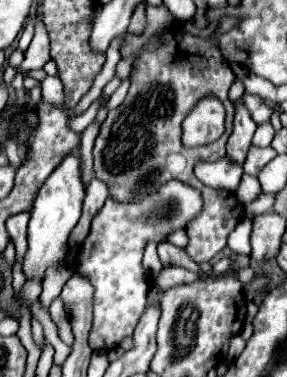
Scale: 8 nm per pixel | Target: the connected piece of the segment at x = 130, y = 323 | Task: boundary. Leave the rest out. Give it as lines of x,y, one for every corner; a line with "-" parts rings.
170,180
170,182
162,184
162,188
158,188
156,192
150,192
142,200
118,202
114,198
108,198
104,202
104,208
100,208
100,212
92,218
90,232
88,232
86,240
82,242
82,248
80,248
80,254
76,260
76,264
78,264
76,272
82,272
94,286
94,320
92,320
92,330
88,334
88,344
92,350
110,352
124,338
132,336
134,326
146,306
146,288
150,288
148,272
142,266
142,254
144,254
146,244
148,242
156,242
156,244
166,242
166,238
172,232
184,230
186,224
190,220
194,220
194,216
198,216
198,212
202,212
202,194
196,188
182,184
180,180

